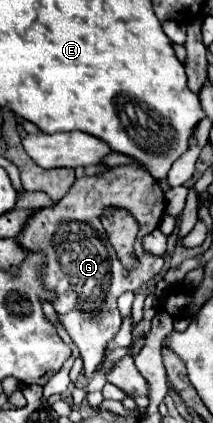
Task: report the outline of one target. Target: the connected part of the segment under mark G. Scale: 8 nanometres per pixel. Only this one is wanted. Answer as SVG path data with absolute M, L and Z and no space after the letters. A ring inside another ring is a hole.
M118 165L100 175L78 179L70 193L56 203L56 207L34 211L16 237L24 251L42 251L46 255L42 285L44 289L56 293L52 307L58 313L62 327L80 349L86 377L94 375L104 359L108 343L120 329L120 311L116 307L116 299L124 291L142 289L156 277L156 273L162 271L162 257L148 255L142 249L142 237L160 225L164 209L164 191L160 189L158 181L150 177L150 173L138 165ZM106 209L124 209L140 223L134 245L134 251L140 251L140 267L124 269L124 265L120 265L100 223L100 217Z

